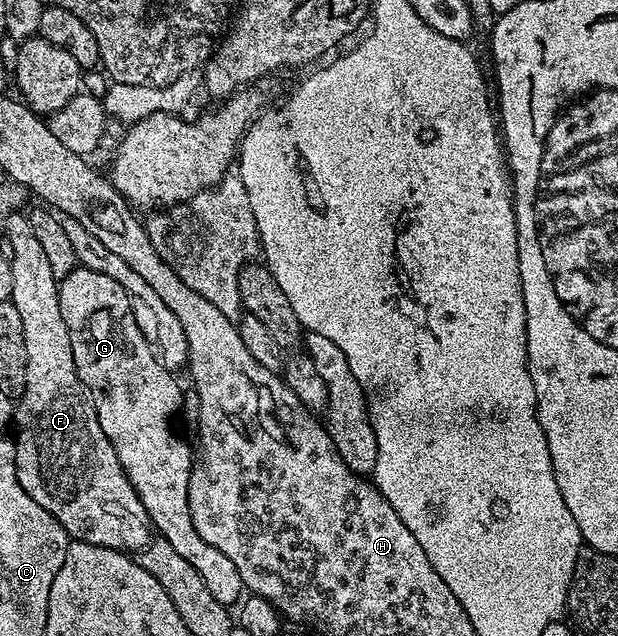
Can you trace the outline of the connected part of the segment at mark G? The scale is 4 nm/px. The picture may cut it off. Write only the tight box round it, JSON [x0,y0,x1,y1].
[59,268,245,607]

